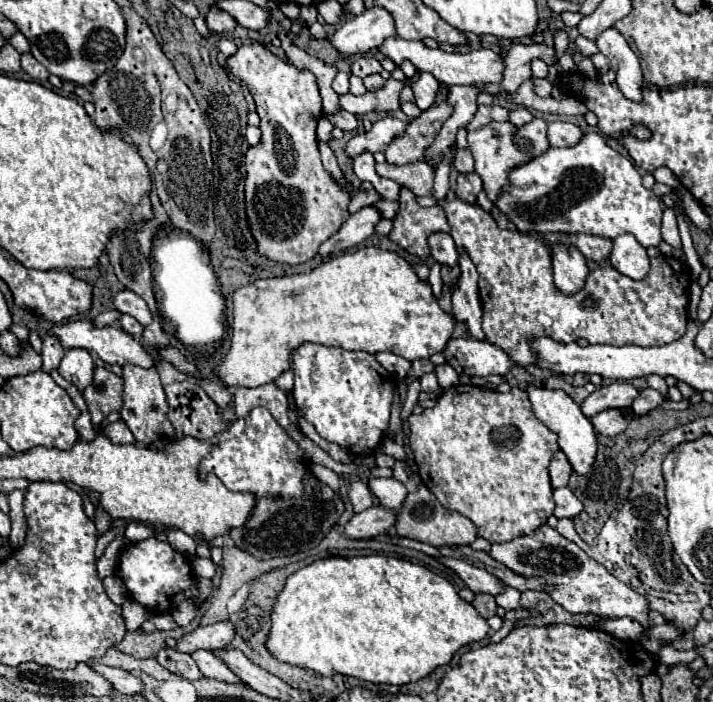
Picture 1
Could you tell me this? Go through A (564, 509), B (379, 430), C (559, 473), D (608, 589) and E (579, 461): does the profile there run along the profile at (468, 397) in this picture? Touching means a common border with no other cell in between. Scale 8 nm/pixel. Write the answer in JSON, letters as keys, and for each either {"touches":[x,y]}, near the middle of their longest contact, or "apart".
{"A":{"touches":[554,501]},"B":"apart","C":{"touches":[548,469]},"D":{"touches":[519,536]},"E":{"touches":[541,421]}}

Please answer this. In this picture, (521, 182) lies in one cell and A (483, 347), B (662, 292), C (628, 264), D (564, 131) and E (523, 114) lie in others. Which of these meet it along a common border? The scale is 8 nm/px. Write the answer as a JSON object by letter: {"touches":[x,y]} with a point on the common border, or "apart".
{"A":"apart","B":{"touches":[529,232]},"C":{"touches":[634,236]},"D":{"touches":[570,145]},"E":"apart"}

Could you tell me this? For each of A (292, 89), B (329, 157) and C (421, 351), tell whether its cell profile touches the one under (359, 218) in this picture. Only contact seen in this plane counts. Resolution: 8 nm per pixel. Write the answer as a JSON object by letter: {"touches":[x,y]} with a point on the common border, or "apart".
{"A":{"touches":[334,233]},"B":"apart","C":{"touches":[341,252]}}

